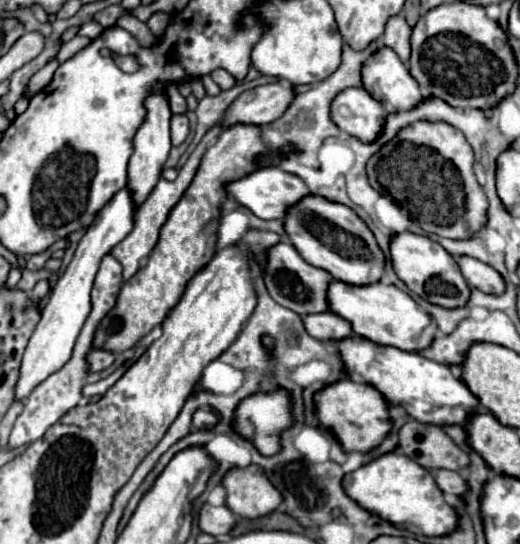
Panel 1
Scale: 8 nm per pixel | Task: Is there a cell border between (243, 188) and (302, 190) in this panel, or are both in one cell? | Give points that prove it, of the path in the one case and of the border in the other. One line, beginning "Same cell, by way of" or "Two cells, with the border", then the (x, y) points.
Same cell, by way of (258, 199)

